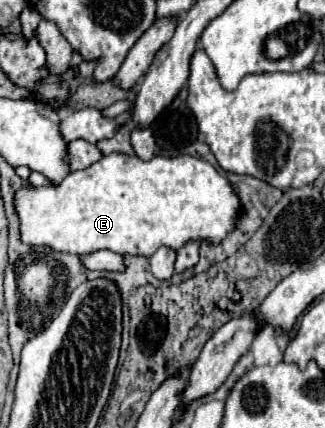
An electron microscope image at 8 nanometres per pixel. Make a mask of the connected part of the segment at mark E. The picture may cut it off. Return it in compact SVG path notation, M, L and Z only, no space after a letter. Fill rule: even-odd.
M110 153L88 169L70 173L58 187L28 187L16 193L22 241L26 245L48 245L56 251L80 257L100 249L108 249L118 255L152 257L160 247L178 251L188 241L208 241L218 245L236 229L240 209L240 197L232 189L232 183L208 161L190 155L152 157L150 161L142 161L136 155Z

